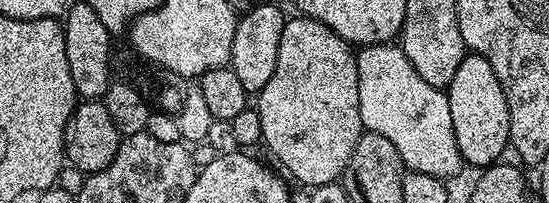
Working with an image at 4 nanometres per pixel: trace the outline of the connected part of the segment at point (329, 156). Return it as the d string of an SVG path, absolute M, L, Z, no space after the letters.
M295 16L285 20L278 67L258 94L261 138L301 186L331 185L343 178L360 134L365 132L358 111L356 53L326 23Z

